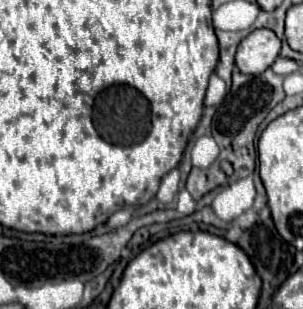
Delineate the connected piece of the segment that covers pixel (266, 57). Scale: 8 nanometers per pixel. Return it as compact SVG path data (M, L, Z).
M252 30L236 52L236 66L242 74L262 74L280 54L280 40L272 30Z

